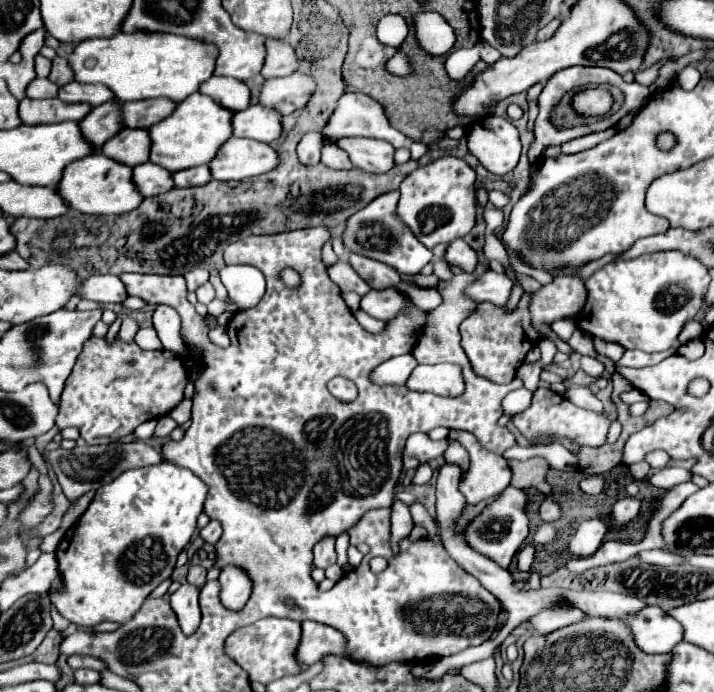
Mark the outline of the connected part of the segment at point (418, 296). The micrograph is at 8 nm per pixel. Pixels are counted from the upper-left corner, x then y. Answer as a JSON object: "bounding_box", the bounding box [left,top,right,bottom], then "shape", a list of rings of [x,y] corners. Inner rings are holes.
{"bounding_box":[398,281,442,313],"shape":[[[404,281],[398,285],[400,291],[408,293],[410,295],[410,301],[420,307],[422,311],[430,313],[432,309],[436,309],[440,303],[442,303],[442,297],[436,289],[418,289],[418,287],[412,287],[412,285],[406,285]]]}

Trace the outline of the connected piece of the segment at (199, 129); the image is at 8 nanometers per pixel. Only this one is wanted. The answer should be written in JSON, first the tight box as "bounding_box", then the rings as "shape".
{"bounding_box":[148,93,232,171],"shape":[[[192,93],[190,97],[180,101],[166,119],[154,123],[148,129],[152,141],[150,161],[168,171],[208,163],[216,155],[218,147],[232,135],[230,119],[232,119],[232,111],[220,107],[218,103],[214,103],[210,97],[202,93]]]}

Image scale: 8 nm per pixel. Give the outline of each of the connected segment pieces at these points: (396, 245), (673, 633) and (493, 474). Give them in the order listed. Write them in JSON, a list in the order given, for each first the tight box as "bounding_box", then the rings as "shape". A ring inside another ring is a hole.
[{"bounding_box":[342,191,432,275],"shape":[[[388,191],[388,193],[382,193],[380,197],[376,197],[364,209],[356,211],[352,217],[348,217],[342,239],[344,239],[346,251],[350,251],[350,253],[358,253],[368,259],[386,263],[402,275],[416,275],[426,263],[432,261],[432,251],[426,249],[414,237],[414,233],[404,225],[404,221],[398,217],[398,213],[396,213],[398,197],[400,197],[398,191]]]},{"bounding_box":[622,607,684,653],"shape":[[[644,607],[634,615],[622,617],[630,629],[634,643],[644,653],[670,653],[672,645],[682,641],[684,629],[660,607]]]},{"bounding_box":[450,431,510,505],"shape":[[[450,431],[450,439],[462,441],[462,447],[468,451],[470,466],[460,477],[460,493],[464,493],[470,505],[500,495],[510,483],[510,469],[506,459],[496,453],[480,449],[480,443],[468,431]]]}]

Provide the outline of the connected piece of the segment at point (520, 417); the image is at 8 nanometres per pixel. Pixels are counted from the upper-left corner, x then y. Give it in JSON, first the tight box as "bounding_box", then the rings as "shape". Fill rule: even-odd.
{"bounding_box":[512,387,610,447],"shape":[[[540,387],[534,393],[532,405],[526,411],[522,411],[522,413],[518,413],[518,415],[512,417],[512,423],[516,425],[516,429],[526,439],[532,439],[534,435],[540,435],[540,433],[542,435],[562,435],[562,437],[570,437],[570,439],[578,441],[580,445],[590,445],[590,447],[604,445],[606,433],[608,433],[608,427],[610,427],[610,421],[604,415],[596,415],[594,411],[586,411],[582,407],[576,407],[564,395],[552,393],[550,389],[544,389],[544,387]],[[530,425],[534,425],[534,427],[530,427]],[[552,427],[560,427],[560,431],[556,431],[556,429],[552,431]],[[562,427],[570,427],[570,431],[562,429]]]}

